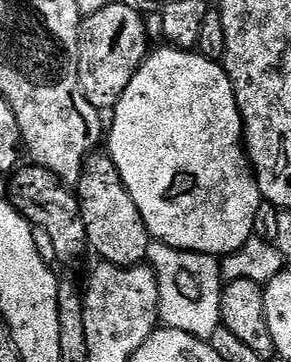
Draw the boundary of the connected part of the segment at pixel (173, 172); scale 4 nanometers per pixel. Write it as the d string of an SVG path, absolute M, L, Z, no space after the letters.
M161 45L157 52L147 54L137 68L130 84L123 89L118 103L112 107L111 116L113 124L108 124L107 141L109 137L109 148L107 154L121 178L121 184L127 189L131 201L135 203L135 209L145 222L145 228L150 236L158 243L166 243L169 247L177 247L180 251L198 251L200 255L212 255L224 257L239 250L249 239L254 238L253 226L255 225L255 213L262 203L261 190L257 184L257 177L253 174L253 164L243 142L243 128L241 126L241 114L235 101L235 93L231 81L227 77L224 66L212 59L204 59L200 53L193 51L178 51L176 47Z

